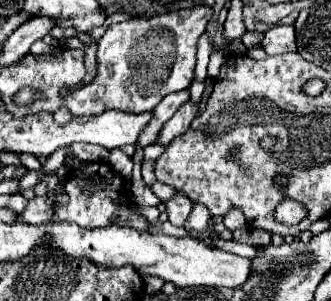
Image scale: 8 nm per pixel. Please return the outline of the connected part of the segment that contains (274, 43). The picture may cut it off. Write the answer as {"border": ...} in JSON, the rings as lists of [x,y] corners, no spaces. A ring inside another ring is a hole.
{"border":[[[280,25],[280,27],[268,29],[262,39],[262,49],[268,55],[282,55],[288,51],[296,51],[294,25]]]}

